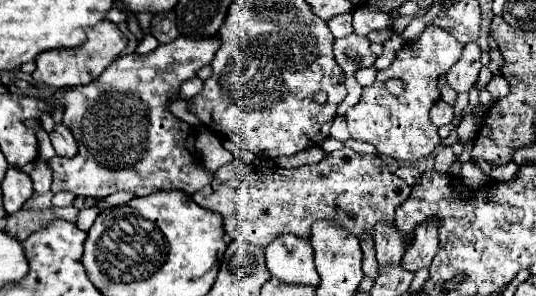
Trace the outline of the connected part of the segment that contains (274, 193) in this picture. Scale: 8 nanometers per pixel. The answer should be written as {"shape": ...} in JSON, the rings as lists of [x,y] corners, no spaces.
{"shape":[[[342,148],[336,152],[330,152],[312,166],[298,166],[298,168],[258,168],[258,166],[242,166],[238,168],[236,162],[230,162],[216,170],[214,180],[204,186],[202,190],[194,192],[192,198],[208,210],[220,212],[226,220],[226,234],[230,238],[244,240],[248,244],[256,244],[260,248],[268,246],[276,236],[280,234],[294,234],[298,238],[310,240],[310,228],[316,220],[334,220],[342,228],[346,228],[350,234],[356,234],[360,238],[362,234],[374,236],[374,226],[378,222],[386,222],[394,226],[394,212],[404,200],[408,200],[412,188],[402,182],[396,174],[392,174],[386,166],[386,162],[376,154],[358,154],[350,148]]]}

